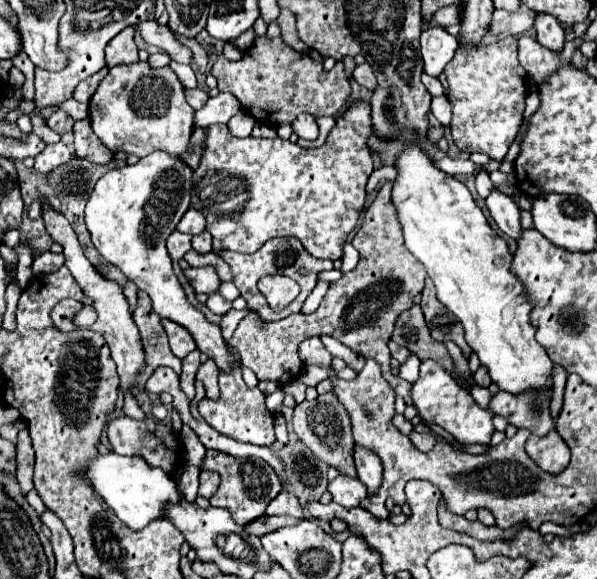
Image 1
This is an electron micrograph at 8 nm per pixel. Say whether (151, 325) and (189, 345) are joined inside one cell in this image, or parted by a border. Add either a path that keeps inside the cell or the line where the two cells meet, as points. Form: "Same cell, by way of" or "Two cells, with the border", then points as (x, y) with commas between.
Two cells, with the border (162, 319), (163, 327), (165, 328), (165, 331), (168, 335), (168, 342), (171, 351), (173, 352), (173, 355), (176, 355), (179, 359), (182, 360)

